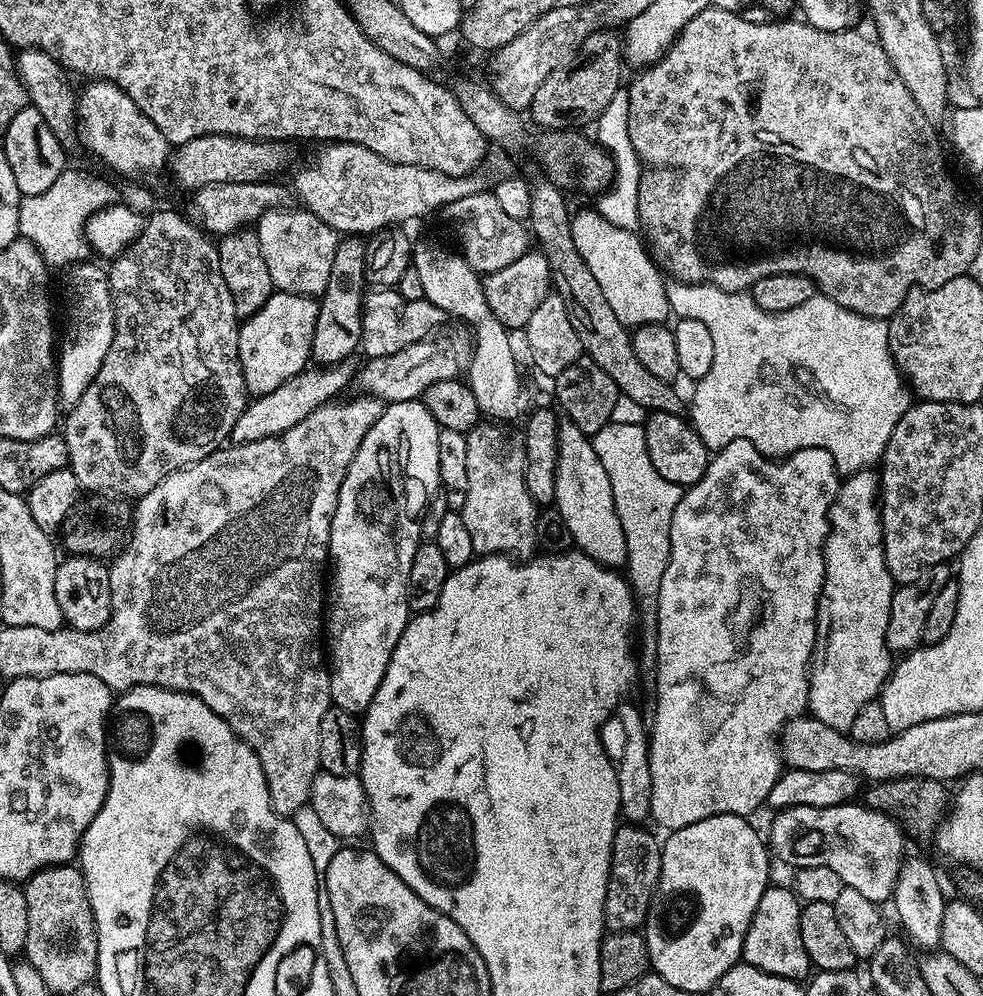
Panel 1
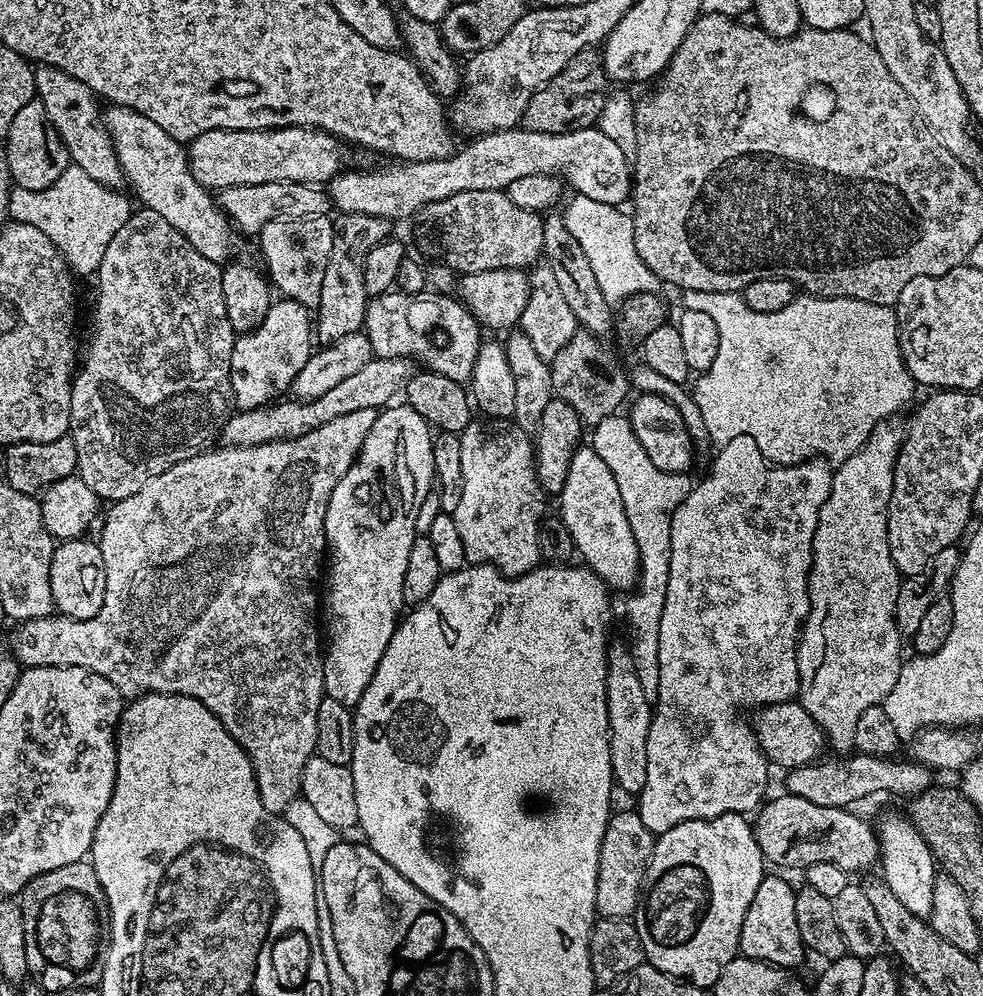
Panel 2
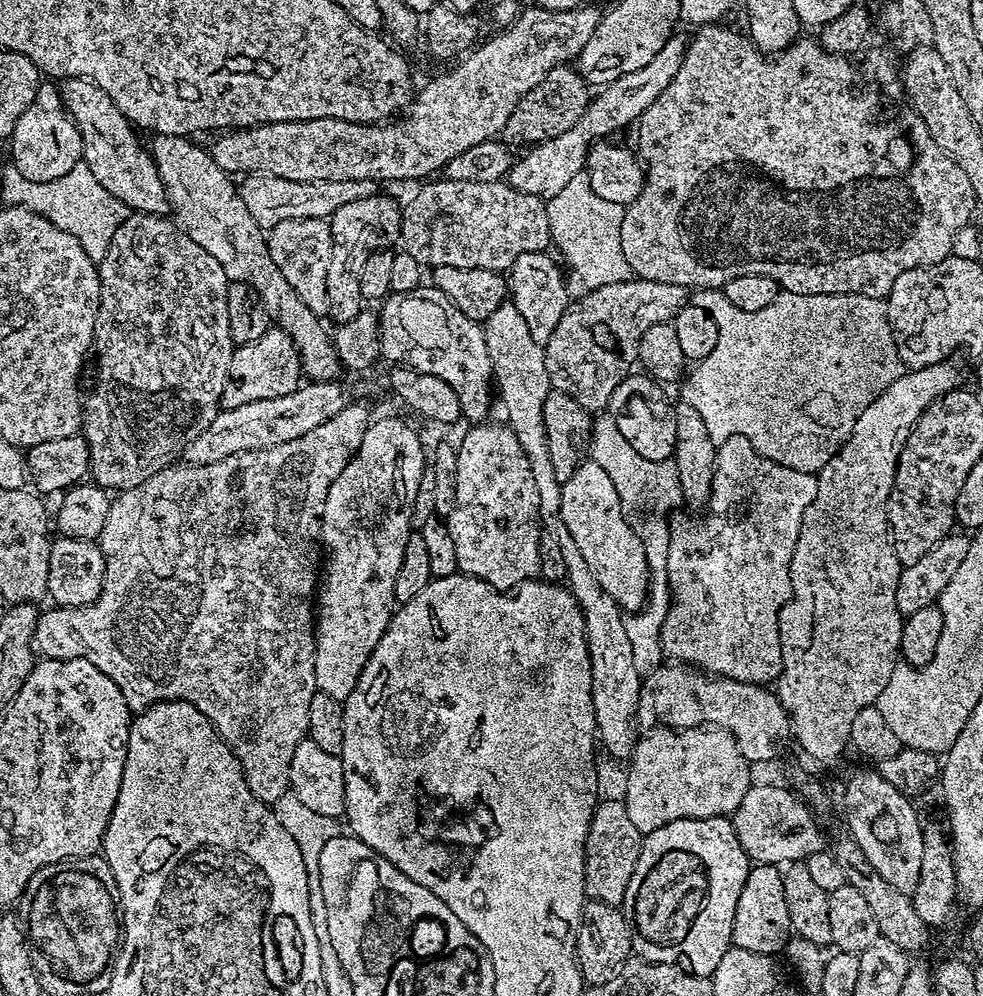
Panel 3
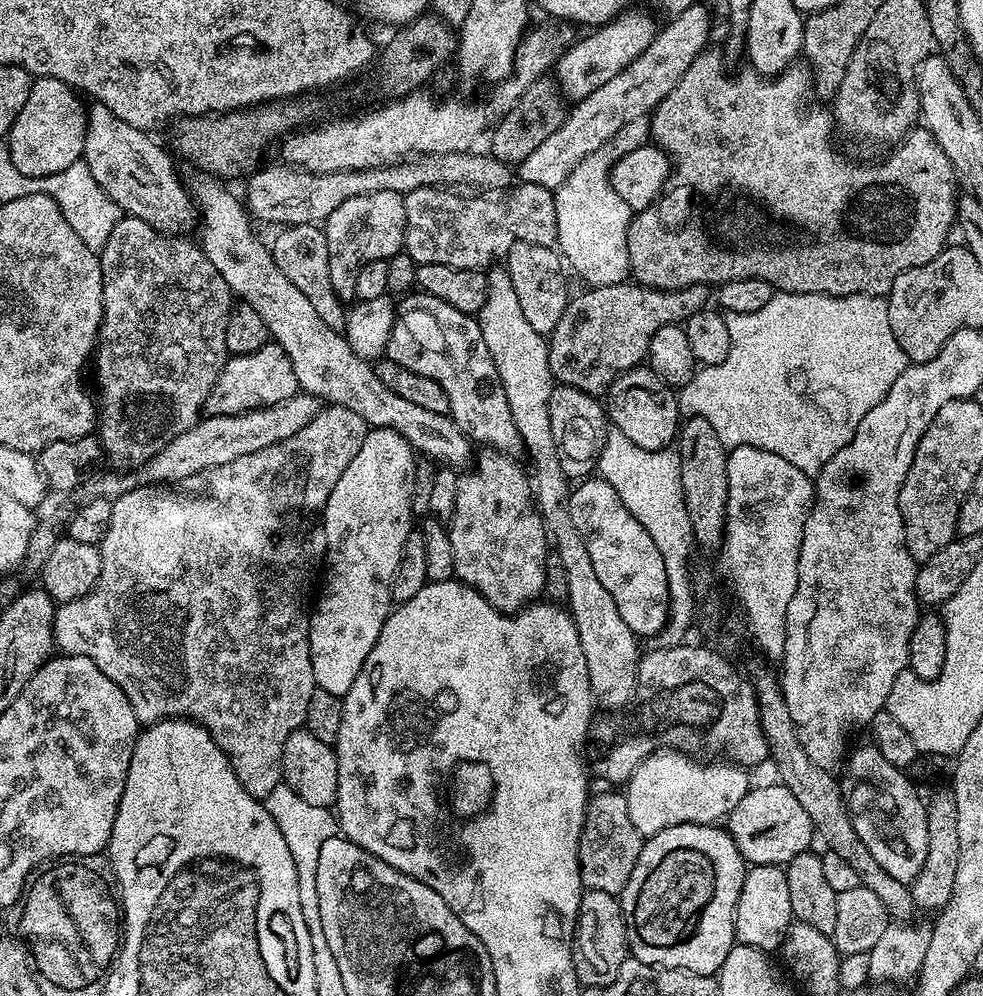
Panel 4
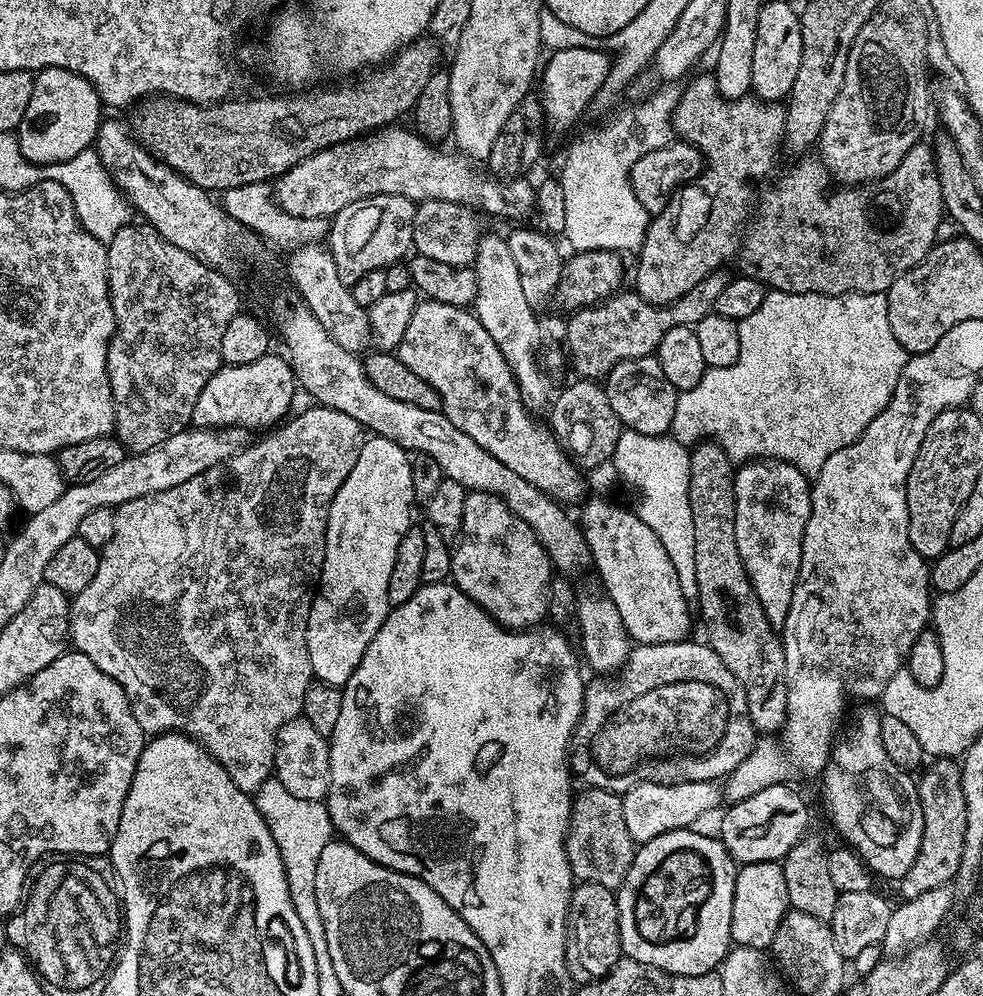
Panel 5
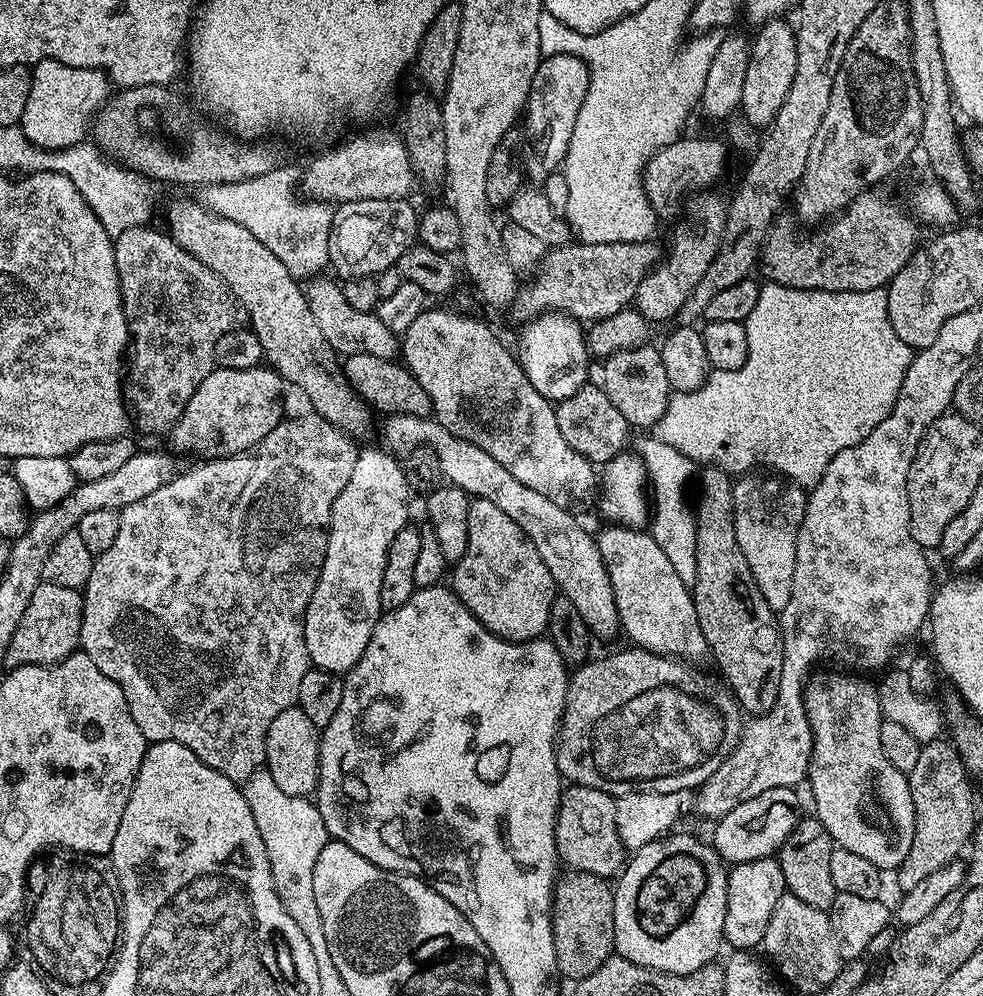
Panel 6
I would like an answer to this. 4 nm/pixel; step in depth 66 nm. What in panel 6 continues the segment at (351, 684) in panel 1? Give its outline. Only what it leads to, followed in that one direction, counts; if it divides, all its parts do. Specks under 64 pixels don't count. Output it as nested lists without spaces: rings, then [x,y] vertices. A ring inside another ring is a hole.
[[[377,446],[368,448],[365,452],[363,449],[357,455],[354,471],[350,473],[350,482],[346,482],[342,494],[338,494],[338,502],[334,502],[322,574],[318,578],[318,586],[314,586],[310,606],[306,606],[304,615],[306,650],[309,661],[315,667],[327,672],[346,674],[362,658],[370,642],[370,634],[374,634],[374,626],[382,615],[382,574],[386,570],[390,542],[394,542],[398,530],[409,523],[408,496],[410,497],[410,489],[404,477],[403,463],[391,452]]]

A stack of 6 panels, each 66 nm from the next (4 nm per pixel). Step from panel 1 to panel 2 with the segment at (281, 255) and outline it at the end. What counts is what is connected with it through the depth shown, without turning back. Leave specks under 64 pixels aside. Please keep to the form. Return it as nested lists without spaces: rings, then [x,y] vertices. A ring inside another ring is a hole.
[[[323,215],[294,218],[293,220],[275,220],[274,222],[266,222],[266,226],[258,233],[260,252],[264,255],[264,262],[268,266],[266,274],[274,285],[275,291],[281,297],[297,300],[299,304],[310,310],[314,310],[320,304],[322,278],[326,278],[326,266],[336,237],[336,228],[328,219],[327,215]]]

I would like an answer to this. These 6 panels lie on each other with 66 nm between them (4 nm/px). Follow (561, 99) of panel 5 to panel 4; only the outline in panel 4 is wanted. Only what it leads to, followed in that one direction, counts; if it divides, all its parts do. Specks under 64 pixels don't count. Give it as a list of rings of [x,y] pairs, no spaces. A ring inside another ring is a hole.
[[[625,10],[615,20],[607,24],[599,25],[589,36],[581,35],[567,51],[561,54],[561,58],[554,67],[554,79],[560,85],[560,91],[569,101],[584,100],[598,86],[606,86],[614,74],[626,70],[641,56],[650,46],[658,31],[655,24],[644,12],[637,10]]]

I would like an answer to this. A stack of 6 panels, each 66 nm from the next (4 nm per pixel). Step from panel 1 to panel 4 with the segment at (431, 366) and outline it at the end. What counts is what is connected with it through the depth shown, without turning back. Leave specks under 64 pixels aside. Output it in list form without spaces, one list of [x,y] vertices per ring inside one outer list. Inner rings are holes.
[[[297,394],[269,408],[255,408],[249,412],[239,412],[229,416],[204,416],[197,424],[190,426],[190,430],[178,434],[178,438],[174,438],[174,442],[170,442],[170,446],[155,452],[147,462],[135,469],[134,475],[128,470],[108,470],[105,476],[100,476],[101,474],[93,475],[83,485],[82,492],[85,492],[83,495],[88,498],[93,496],[115,498],[134,490],[138,485],[158,484],[163,486],[173,484],[182,478],[190,478],[190,474],[210,470],[210,466],[226,466],[226,462],[234,462],[234,458],[242,458],[242,454],[254,454],[254,450],[266,450],[266,446],[274,446],[278,442],[298,434],[298,430],[302,430],[302,426],[306,426],[306,422],[310,422],[319,414],[321,407],[321,401],[315,396]]]

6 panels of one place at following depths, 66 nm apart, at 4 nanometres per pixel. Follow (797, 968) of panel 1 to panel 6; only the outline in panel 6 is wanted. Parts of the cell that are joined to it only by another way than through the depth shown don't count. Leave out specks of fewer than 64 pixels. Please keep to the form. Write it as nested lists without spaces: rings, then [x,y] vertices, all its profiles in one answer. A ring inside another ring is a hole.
[[[767,856],[750,862],[731,865],[726,890],[726,922],[724,939],[736,950],[756,950],[763,945],[766,926],[774,906],[785,894],[784,875],[779,859]]]

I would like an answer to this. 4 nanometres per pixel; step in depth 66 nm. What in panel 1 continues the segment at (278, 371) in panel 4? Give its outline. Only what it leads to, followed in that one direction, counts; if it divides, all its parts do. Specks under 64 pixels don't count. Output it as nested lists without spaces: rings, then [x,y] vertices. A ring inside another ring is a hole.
[[[276,290],[258,314],[241,323],[238,334],[240,373],[253,397],[278,390],[282,382],[290,382],[290,378],[309,367],[314,322],[318,322],[319,309],[319,303],[311,296]]]

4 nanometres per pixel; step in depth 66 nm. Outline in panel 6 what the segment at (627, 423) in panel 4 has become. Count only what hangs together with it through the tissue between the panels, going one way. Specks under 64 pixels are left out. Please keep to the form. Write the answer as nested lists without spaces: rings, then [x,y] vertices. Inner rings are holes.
[[[645,342],[638,348],[623,348],[621,352],[616,352],[603,361],[604,380],[602,387],[606,398],[618,406],[618,411],[622,413],[622,418],[633,429],[648,428],[655,426],[662,414],[666,412],[670,389],[666,370],[662,367],[659,347]]]

